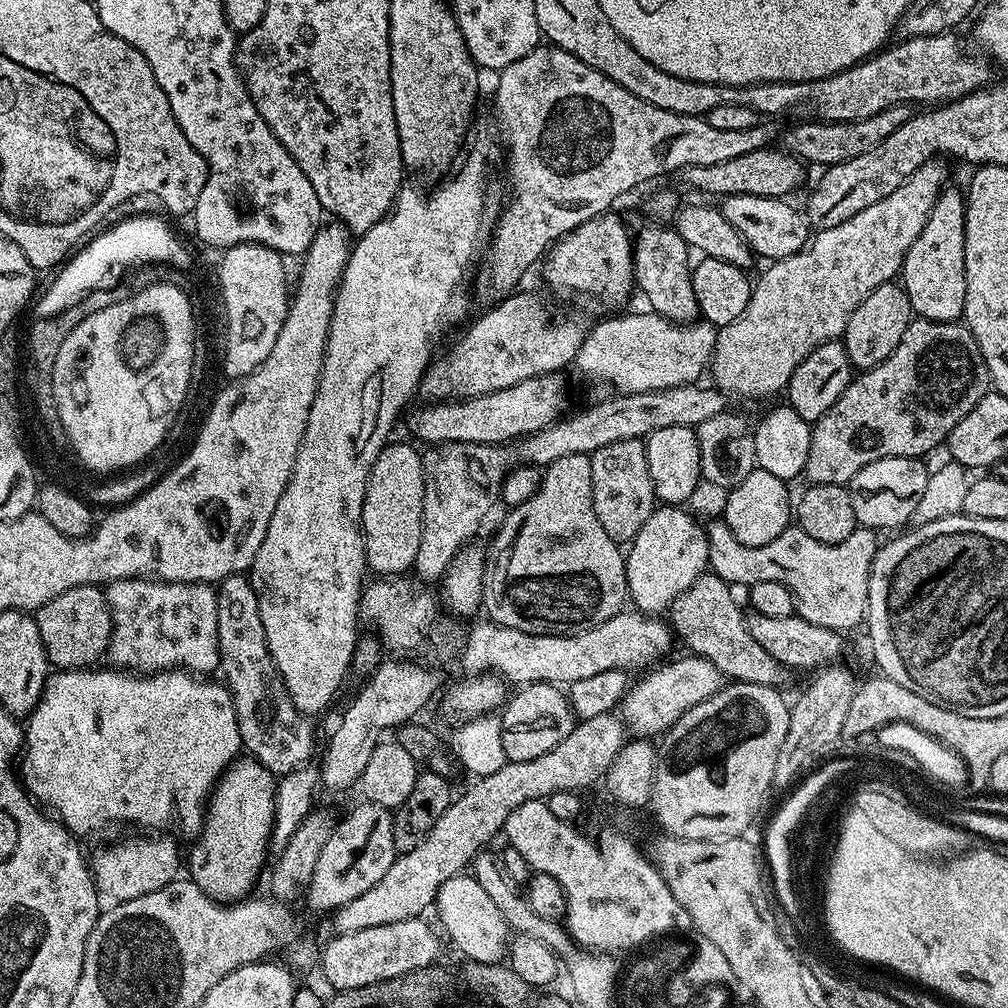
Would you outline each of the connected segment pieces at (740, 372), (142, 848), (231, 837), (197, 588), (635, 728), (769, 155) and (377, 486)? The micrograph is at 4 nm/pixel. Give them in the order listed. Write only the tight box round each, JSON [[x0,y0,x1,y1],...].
[[710,158,949,400],[90,834,182,902],[186,758,277,900],[106,578,220,674],[622,654,726,737],[674,146,806,198],[362,443,424,578]]

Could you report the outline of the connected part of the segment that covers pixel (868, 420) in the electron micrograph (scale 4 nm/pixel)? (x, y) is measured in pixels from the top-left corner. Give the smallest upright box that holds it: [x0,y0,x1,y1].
[803,318,990,485]

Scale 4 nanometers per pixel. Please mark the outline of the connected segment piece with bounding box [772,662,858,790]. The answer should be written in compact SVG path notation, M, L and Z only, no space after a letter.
M843 663L829 664L817 671L816 676L804 688L804 693L790 704L790 726L786 730L786 742L782 742L782 750L778 750L778 762L774 762L773 789L788 790L797 782L804 779L809 772L820 767L825 760L833 755L832 752L839 746L844 736L844 723L846 714L850 710L850 702L854 702L854 694L858 687L858 679L848 668L843 668Z

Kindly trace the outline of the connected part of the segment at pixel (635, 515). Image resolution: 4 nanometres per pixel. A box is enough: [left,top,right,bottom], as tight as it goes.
[591,440,658,542]

